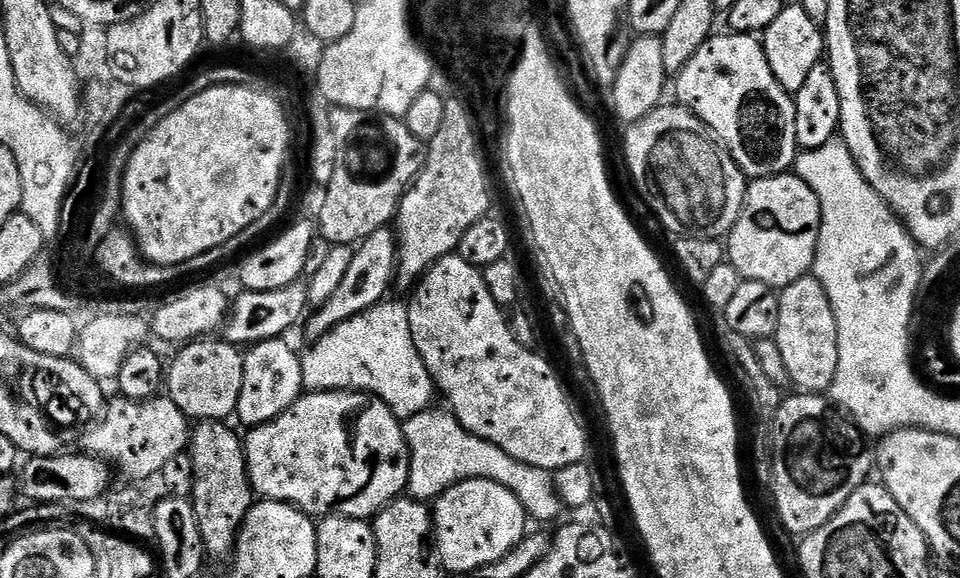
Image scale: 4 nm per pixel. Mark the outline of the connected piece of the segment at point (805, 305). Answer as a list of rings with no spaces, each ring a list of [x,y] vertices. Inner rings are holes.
[[[809,274],[783,289],[782,299],[784,304],[780,315],[780,328],[774,339],[781,352],[783,367],[788,368],[795,382],[802,387],[799,389],[826,392],[831,385],[835,385],[842,368],[842,328],[828,291],[819,279]]]

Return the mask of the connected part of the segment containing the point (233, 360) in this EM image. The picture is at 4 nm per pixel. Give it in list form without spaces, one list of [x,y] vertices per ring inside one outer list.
[[[201,338],[187,346],[181,347],[176,361],[171,361],[166,372],[166,396],[181,408],[184,415],[196,422],[224,422],[236,416],[236,407],[242,394],[244,385],[244,358],[245,353],[235,344],[228,343],[227,339]]]

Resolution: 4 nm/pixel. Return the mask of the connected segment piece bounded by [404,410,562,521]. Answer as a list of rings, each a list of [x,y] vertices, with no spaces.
[[[429,410],[418,416],[407,417],[404,436],[412,451],[412,470],[408,475],[407,495],[421,502],[435,501],[447,488],[467,480],[493,480],[506,486],[522,501],[531,519],[556,520],[560,516],[562,499],[553,473],[520,462],[498,447],[494,442],[483,440],[464,428],[451,411]]]

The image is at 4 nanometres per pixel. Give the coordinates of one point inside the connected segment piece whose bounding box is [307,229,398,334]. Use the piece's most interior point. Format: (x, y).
(377, 266)

